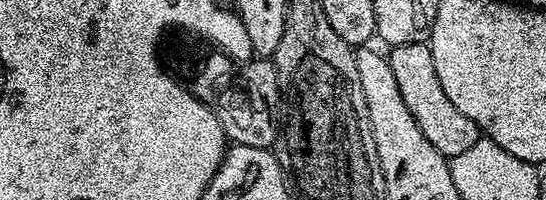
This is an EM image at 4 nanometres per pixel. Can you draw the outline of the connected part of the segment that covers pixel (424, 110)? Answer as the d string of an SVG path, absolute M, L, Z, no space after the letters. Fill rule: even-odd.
M408 42L392 47L387 57L391 64L391 73L399 84L399 92L403 92L403 101L407 108L411 108L411 116L423 128L423 136L439 148L439 152L452 160L459 156L459 152L467 152L471 144L475 144L479 137L477 126L451 100L447 100L447 92L443 92L443 84L439 84L439 75L435 73L435 60L431 56L428 45L424 42Z

